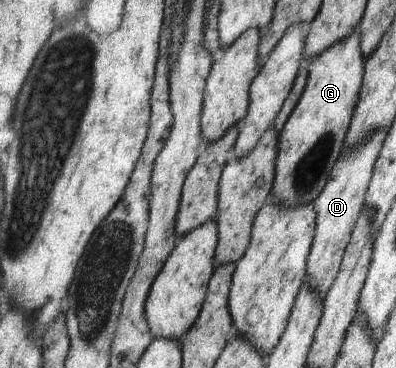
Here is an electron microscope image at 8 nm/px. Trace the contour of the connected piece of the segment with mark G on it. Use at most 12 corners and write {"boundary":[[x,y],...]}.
{"boundary":[[360,30],[303,61],[270,195],[312,203],[342,149],[365,59]]}

